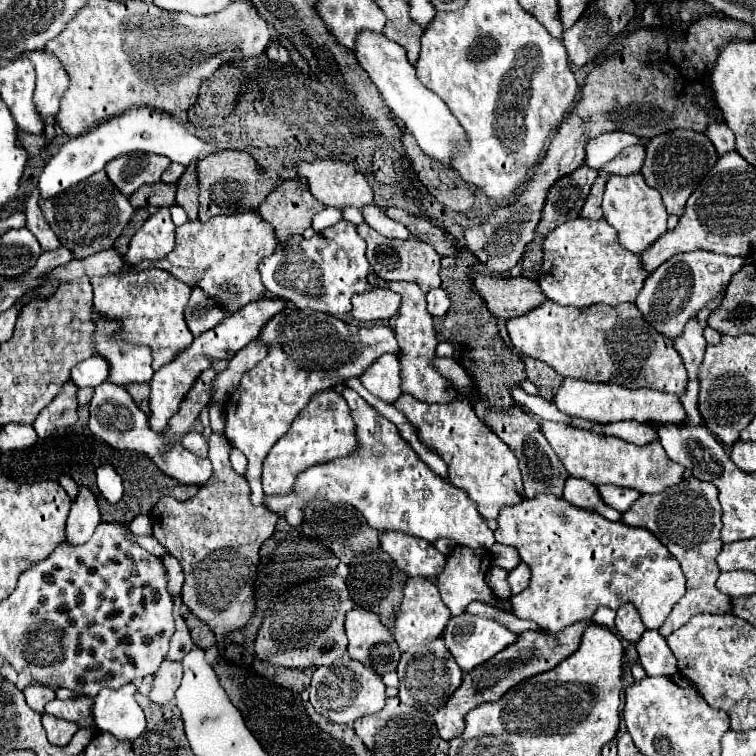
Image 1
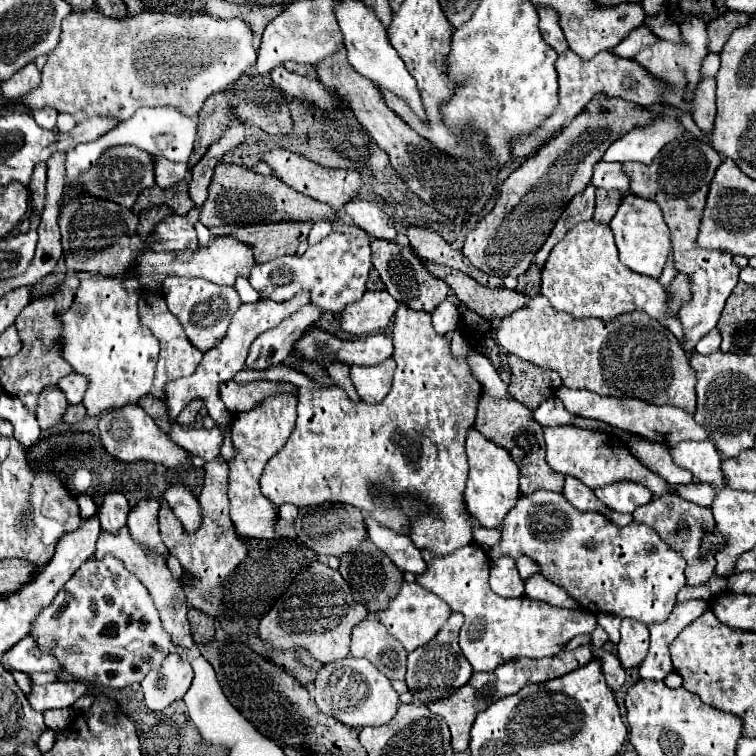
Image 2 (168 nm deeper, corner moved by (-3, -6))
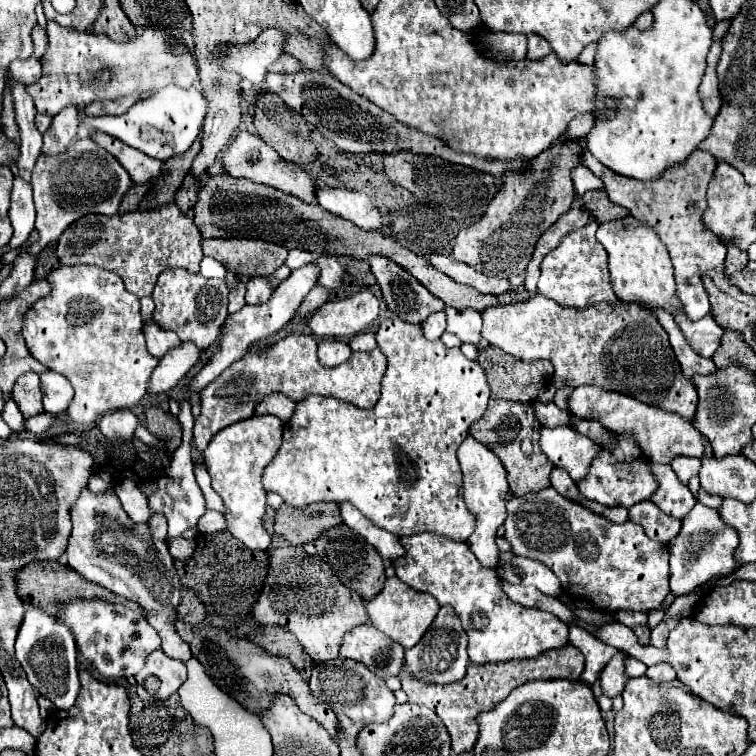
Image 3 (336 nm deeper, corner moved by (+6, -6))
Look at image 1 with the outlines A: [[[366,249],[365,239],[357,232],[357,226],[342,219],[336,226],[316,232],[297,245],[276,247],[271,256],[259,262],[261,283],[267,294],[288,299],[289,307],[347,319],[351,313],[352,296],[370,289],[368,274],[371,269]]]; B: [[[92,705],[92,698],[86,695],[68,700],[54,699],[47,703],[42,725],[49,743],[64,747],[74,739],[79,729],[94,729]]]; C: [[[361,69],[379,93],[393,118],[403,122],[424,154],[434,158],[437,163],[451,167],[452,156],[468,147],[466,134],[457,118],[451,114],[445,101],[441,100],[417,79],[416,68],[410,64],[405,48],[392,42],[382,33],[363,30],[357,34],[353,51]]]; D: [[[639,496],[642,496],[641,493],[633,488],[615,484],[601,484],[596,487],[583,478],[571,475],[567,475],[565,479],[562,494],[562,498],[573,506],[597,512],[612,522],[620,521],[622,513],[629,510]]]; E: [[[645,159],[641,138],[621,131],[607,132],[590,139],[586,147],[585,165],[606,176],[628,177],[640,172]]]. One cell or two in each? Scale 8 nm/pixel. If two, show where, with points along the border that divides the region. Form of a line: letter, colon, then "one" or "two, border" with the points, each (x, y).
A: one
B: two, border (44, 714), (49, 713), (62, 719), (75, 721), (82, 728)
C: one
D: two, border (597, 487), (600, 498), (607, 505), (621, 513)
E: two, border (642, 144), (639, 143), (625, 147), (599, 170)

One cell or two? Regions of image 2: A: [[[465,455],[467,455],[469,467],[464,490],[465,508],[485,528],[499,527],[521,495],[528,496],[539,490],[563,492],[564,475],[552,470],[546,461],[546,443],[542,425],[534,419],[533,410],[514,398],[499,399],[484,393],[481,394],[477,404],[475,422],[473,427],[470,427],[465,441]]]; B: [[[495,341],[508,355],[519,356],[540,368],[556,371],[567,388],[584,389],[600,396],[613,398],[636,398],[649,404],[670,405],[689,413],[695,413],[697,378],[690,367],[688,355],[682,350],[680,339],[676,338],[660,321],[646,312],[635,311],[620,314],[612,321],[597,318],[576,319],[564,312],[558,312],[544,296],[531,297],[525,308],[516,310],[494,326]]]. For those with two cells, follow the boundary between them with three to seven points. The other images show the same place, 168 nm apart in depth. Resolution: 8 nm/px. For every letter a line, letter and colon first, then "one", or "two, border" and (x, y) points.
A: two, border (473, 427), (507, 451), (519, 472), (518, 487), (521, 494)
B: one

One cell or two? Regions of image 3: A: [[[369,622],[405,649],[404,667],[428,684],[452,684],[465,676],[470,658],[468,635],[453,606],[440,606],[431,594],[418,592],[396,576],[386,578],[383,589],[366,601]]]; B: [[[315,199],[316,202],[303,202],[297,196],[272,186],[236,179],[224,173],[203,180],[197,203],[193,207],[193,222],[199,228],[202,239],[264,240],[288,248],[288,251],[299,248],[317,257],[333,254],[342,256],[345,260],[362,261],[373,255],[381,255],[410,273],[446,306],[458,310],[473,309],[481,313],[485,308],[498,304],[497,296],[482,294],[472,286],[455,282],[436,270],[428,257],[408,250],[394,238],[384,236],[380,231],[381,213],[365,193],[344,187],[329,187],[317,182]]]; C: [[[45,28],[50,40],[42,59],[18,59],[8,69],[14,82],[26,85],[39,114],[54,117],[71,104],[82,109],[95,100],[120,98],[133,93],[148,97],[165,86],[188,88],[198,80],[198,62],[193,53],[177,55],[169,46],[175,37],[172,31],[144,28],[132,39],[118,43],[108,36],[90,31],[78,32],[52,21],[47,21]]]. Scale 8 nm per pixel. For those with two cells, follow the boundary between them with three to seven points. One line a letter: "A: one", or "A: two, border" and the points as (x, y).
A: two, border (440, 606), (435, 619), (420, 638), (410, 648), (406, 649)
B: two, border (315, 202), (329, 212), (339, 215), (363, 229), (379, 230)
C: two, border (40, 59), (41, 75), (34, 82), (26, 85)

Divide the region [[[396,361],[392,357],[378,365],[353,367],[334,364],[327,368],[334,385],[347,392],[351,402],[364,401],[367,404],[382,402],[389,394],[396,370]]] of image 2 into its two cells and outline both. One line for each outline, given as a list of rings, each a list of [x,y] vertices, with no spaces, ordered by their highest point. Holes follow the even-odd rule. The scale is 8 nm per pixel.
[[[390,357],[378,365],[353,367],[350,370],[350,379],[361,401],[374,405],[386,398],[392,388],[396,365]]]
[[[336,363],[327,368],[327,374],[329,374],[332,381],[334,381],[334,385],[339,386],[339,388],[347,392],[348,399],[350,399],[351,402],[359,403],[361,399],[354,383],[352,383],[350,379],[350,370],[348,366]]]

